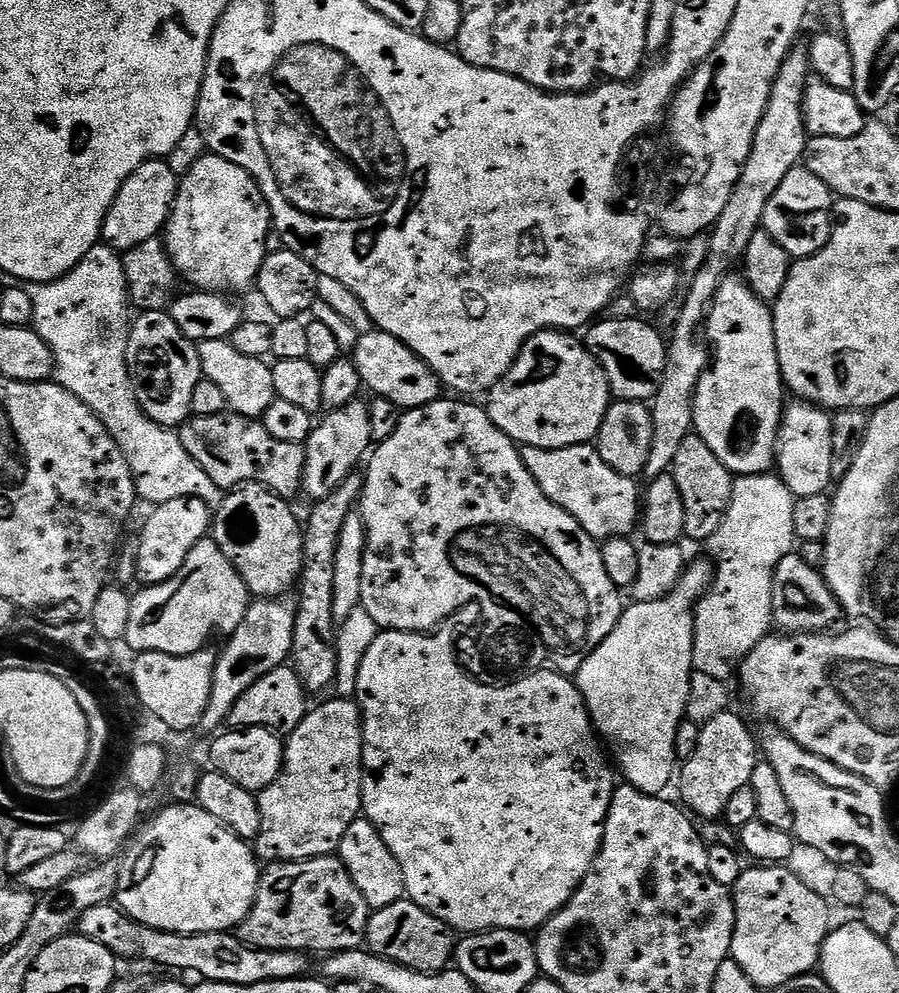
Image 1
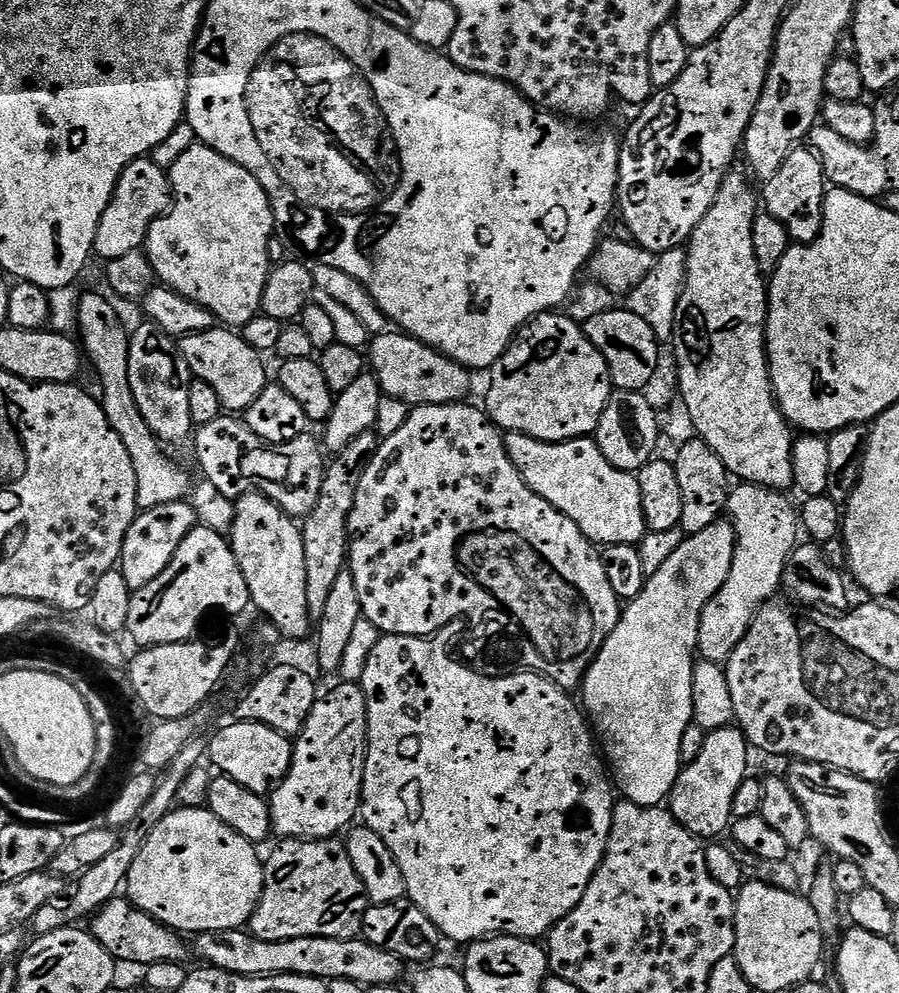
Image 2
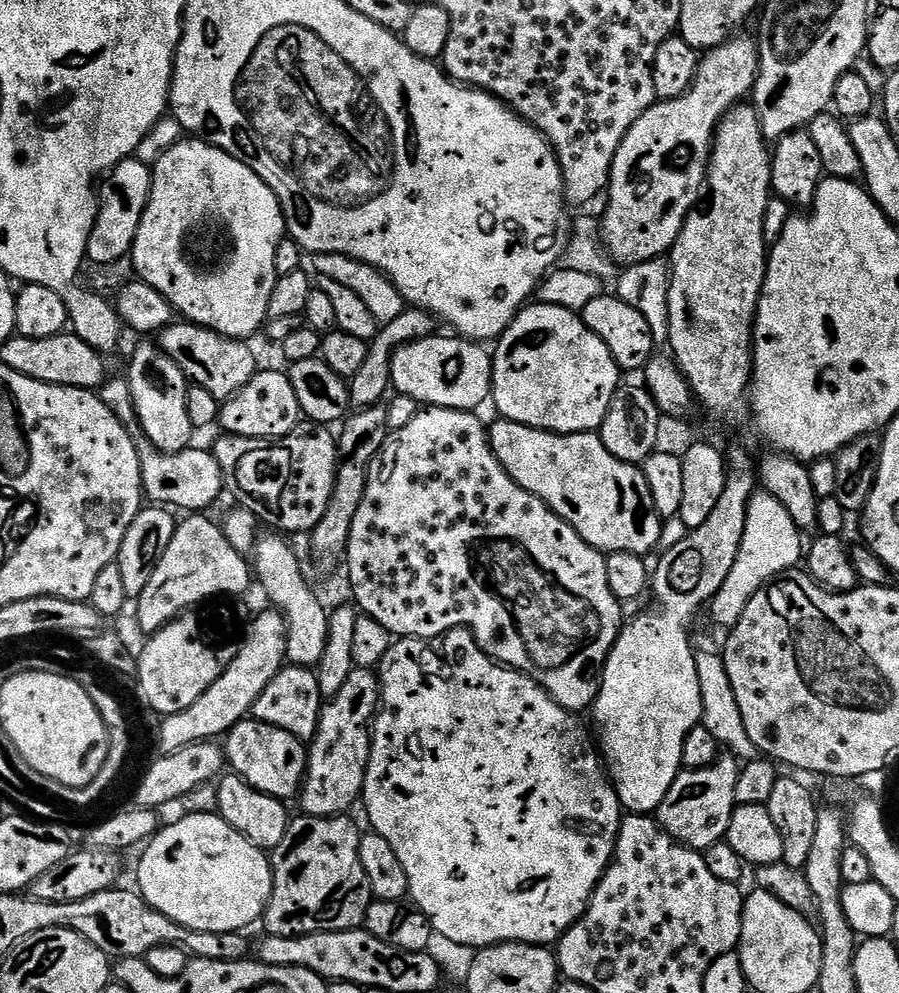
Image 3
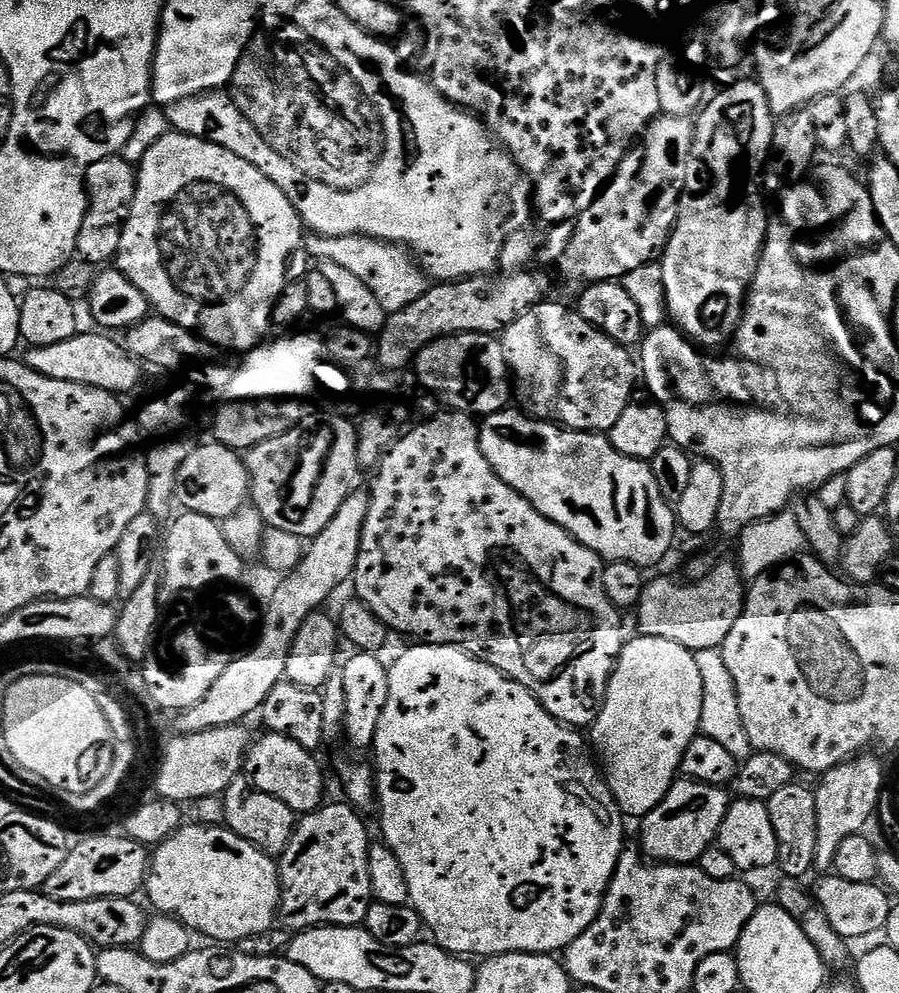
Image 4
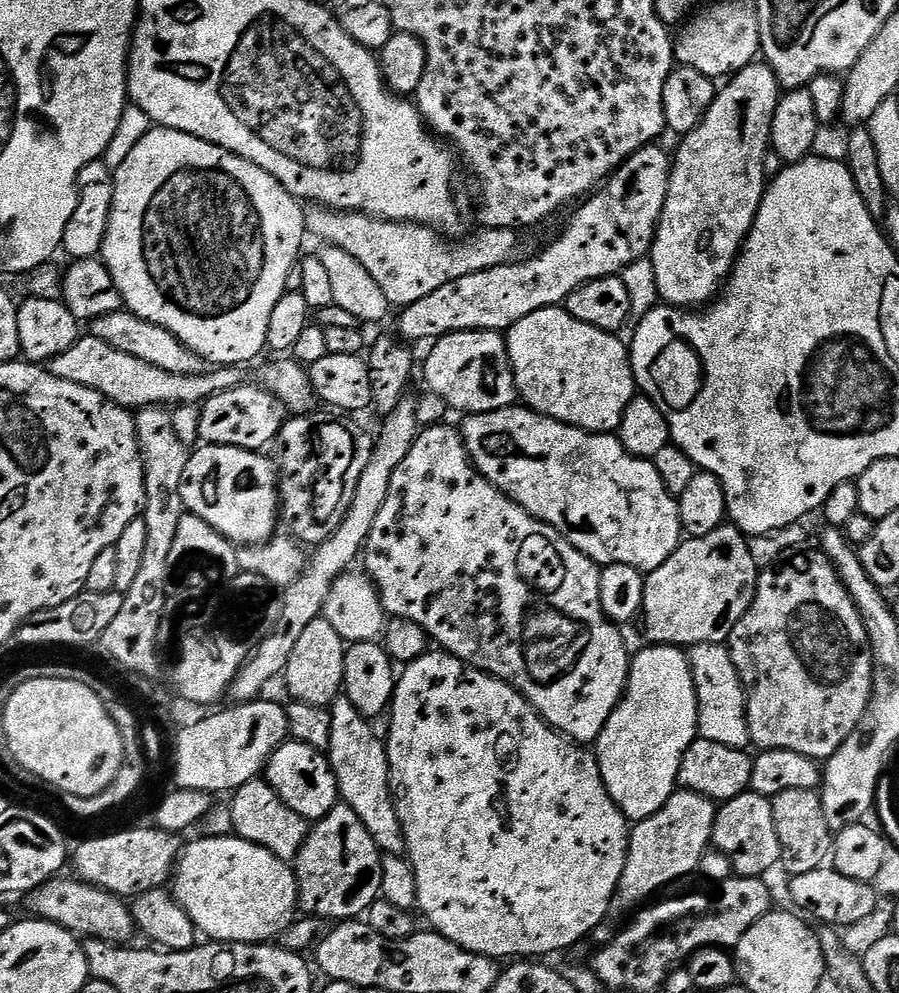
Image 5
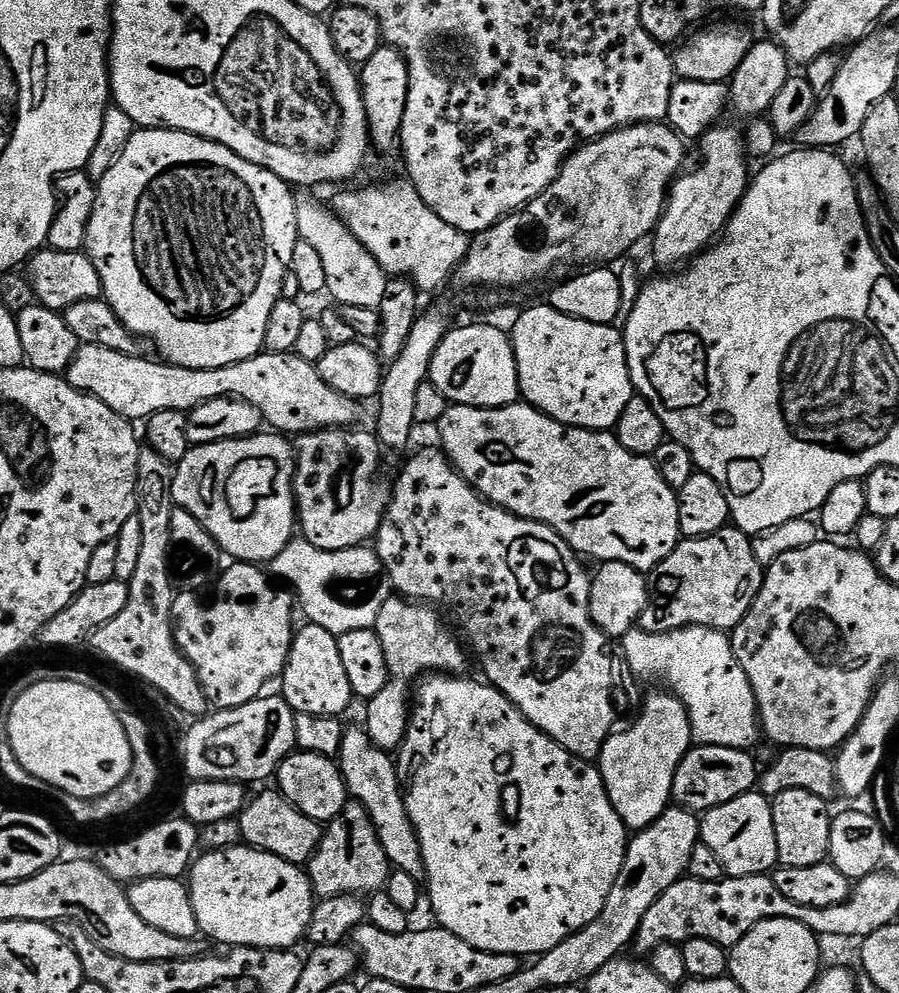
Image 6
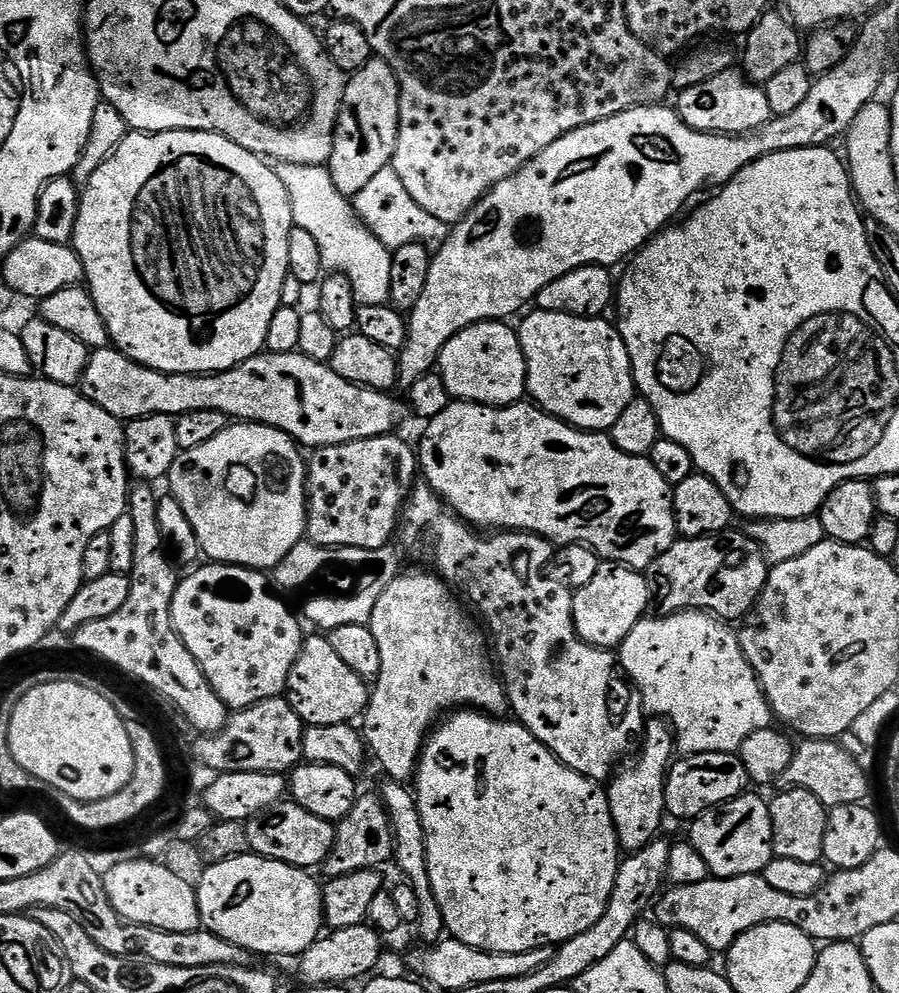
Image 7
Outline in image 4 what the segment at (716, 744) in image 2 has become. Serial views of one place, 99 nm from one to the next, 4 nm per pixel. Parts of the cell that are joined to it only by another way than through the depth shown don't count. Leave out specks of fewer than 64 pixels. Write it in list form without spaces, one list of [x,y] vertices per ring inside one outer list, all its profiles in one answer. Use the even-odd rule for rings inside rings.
[[[680,778],[672,785],[672,789],[664,795],[664,801],[654,810],[650,810],[647,816],[643,817],[640,828],[640,844],[643,855],[652,862],[663,862],[666,864],[696,864],[700,855],[707,848],[717,843],[720,827],[728,813],[730,803],[730,792],[727,787],[718,784],[703,784],[697,780]]]

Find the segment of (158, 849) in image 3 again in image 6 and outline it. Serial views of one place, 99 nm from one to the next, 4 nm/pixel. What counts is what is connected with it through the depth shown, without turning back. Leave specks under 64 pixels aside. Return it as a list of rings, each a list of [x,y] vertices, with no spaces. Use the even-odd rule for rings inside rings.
[[[227,848],[197,855],[187,873],[186,883],[200,932],[220,944],[228,944],[224,946],[292,950],[297,947],[295,944],[299,940],[303,941],[307,937],[314,893],[308,873],[301,865],[291,864],[269,852],[260,852],[257,848]]]

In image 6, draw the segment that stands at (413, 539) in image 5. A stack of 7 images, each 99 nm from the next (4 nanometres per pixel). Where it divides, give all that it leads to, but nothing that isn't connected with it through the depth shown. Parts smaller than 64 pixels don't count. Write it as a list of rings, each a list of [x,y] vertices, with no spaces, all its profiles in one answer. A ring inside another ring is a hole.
[[[433,446],[433,448],[424,448],[421,452],[414,453],[413,456],[405,462],[404,469],[401,470],[400,477],[396,480],[396,485],[394,483],[391,485],[388,509],[386,510],[386,514],[380,523],[380,528],[377,530],[374,537],[374,550],[378,555],[380,555],[381,562],[384,563],[384,570],[388,574],[388,581],[392,583],[393,589],[395,589],[401,597],[407,598],[413,602],[423,602],[429,606],[435,606],[440,610],[448,608],[449,614],[456,619],[457,626],[464,631],[465,637],[463,636],[463,639],[466,641],[466,644],[466,639],[468,639],[469,645],[467,644],[467,647],[470,649],[470,652],[470,647],[472,647],[472,652],[476,655],[476,660],[480,663],[481,670],[484,671],[483,679],[487,681],[487,683],[491,684],[492,687],[497,688],[497,690],[499,690],[507,700],[514,702],[516,709],[520,711],[535,728],[542,730],[542,734],[546,734],[554,742],[558,742],[558,746],[570,750],[570,754],[574,754],[583,760],[590,760],[593,762],[599,761],[600,746],[605,744],[608,737],[612,735],[614,731],[614,725],[612,725],[612,723],[616,720],[615,707],[617,707],[617,705],[614,703],[613,699],[614,679],[612,680],[612,656],[608,653],[608,644],[610,644],[610,640],[609,637],[605,636],[604,631],[602,631],[598,625],[592,621],[592,615],[590,614],[590,590],[592,589],[590,572],[587,572],[587,570],[580,565],[580,563],[582,563],[581,557],[571,548],[571,546],[569,546],[569,544],[567,544],[567,542],[564,541],[564,539],[562,539],[562,537],[560,537],[560,535],[558,535],[557,532],[554,531],[554,529],[545,524],[534,522],[533,520],[524,520],[522,517],[514,515],[513,512],[508,512],[504,508],[499,508],[497,504],[492,504],[489,500],[484,499],[484,497],[481,496],[471,484],[467,484],[467,482],[462,479],[459,472],[452,467],[452,461],[444,455],[443,451],[441,451],[439,447]]]

